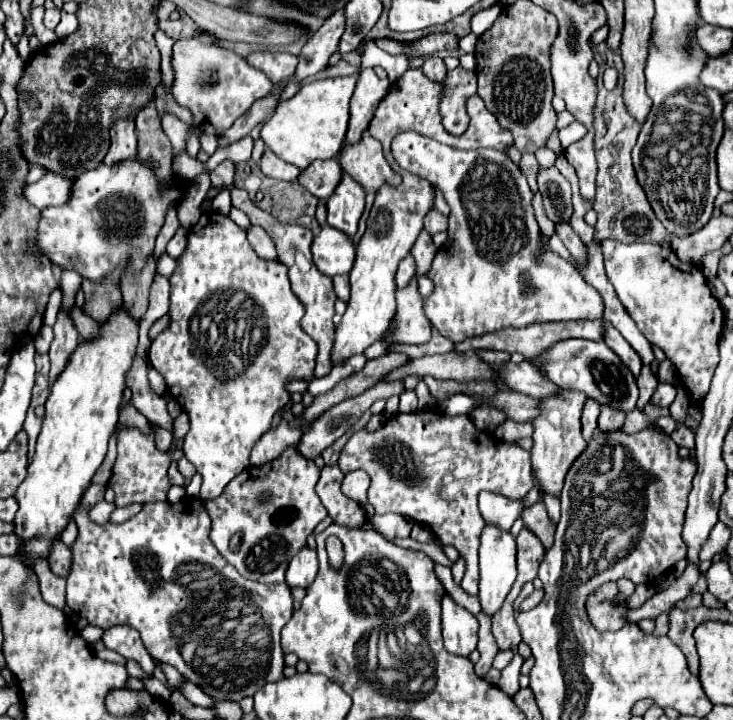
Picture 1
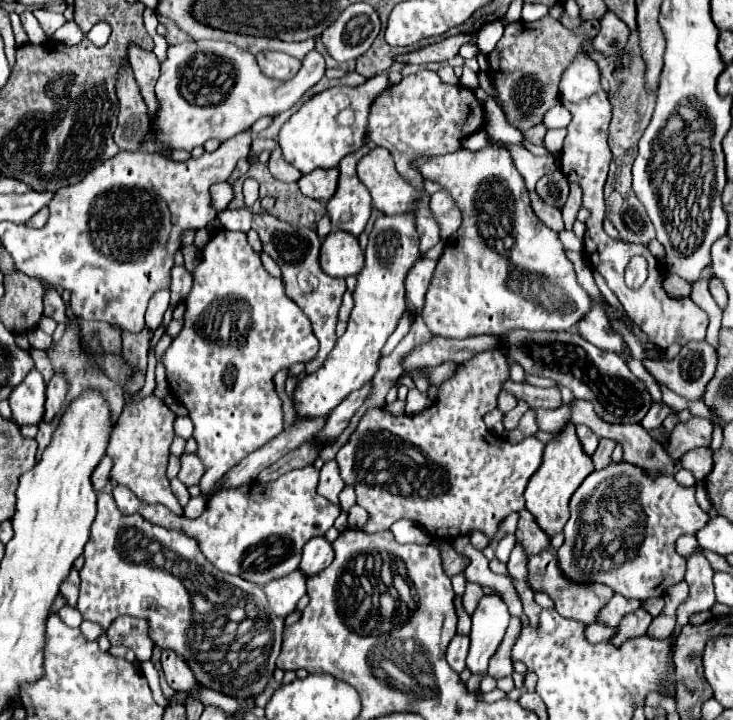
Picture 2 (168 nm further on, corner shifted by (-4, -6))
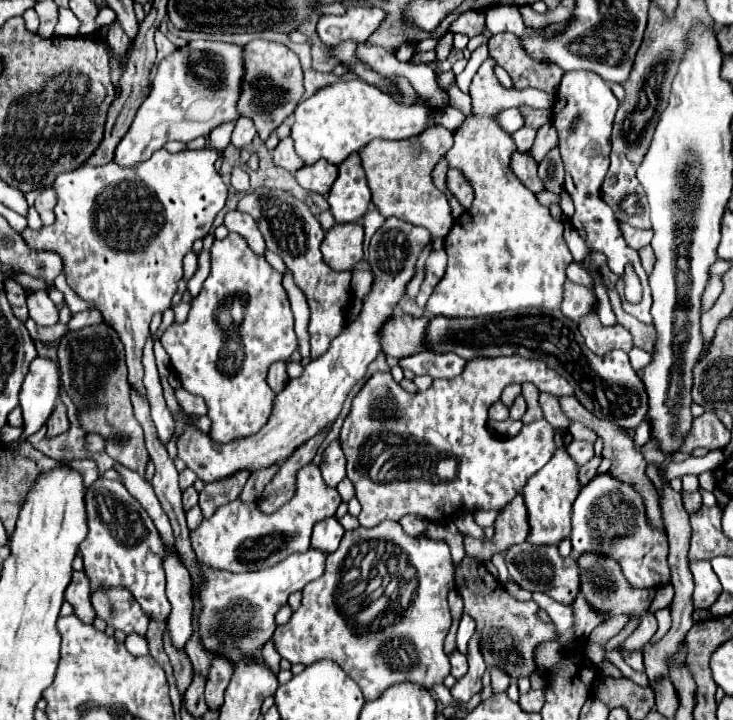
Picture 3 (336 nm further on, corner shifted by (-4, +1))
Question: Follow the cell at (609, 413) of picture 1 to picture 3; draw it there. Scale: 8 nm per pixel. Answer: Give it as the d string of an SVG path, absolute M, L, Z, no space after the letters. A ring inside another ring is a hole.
M594 456L588 464L580 466L580 484L582 484L582 486L596 474L596 470L598 470L598 466L600 466L600 460L602 460L602 456Z

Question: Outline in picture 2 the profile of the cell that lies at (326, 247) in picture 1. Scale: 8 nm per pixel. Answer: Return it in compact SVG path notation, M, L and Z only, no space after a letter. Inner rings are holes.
M332 231L322 243L320 267L330 277L358 275L364 267L364 253L358 239L346 231Z

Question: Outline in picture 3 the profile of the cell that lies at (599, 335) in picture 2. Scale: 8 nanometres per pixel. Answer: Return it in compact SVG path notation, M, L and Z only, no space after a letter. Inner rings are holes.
M568 280L566 290L564 290L564 306L560 308L562 314L568 316L572 322L580 324L580 320L590 316L594 308L596 308L594 292L584 286L576 286Z

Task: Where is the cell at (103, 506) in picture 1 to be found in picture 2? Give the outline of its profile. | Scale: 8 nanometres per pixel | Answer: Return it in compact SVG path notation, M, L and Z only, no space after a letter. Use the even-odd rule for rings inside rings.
M308 465L290 471L266 485L254 481L238 489L218 491L198 519L172 515L172 511L168 511L168 507L160 507L160 503L144 503L128 487L120 485L114 487L114 499L124 515L140 513L144 519L156 525L168 529L176 527L176 531L192 535L192 539L200 543L204 557L208 557L216 569L238 575L256 585L266 585L272 579L292 573L300 565L302 547L306 541L316 535L324 535L340 515L340 507L318 495L316 485L318 469Z

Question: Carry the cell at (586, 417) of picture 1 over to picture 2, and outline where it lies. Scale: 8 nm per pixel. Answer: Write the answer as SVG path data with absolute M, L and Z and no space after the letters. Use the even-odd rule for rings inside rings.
M576 425L576 435L582 443L582 449L586 455L592 455L598 447L598 437L592 433L592 429L588 429L586 425Z

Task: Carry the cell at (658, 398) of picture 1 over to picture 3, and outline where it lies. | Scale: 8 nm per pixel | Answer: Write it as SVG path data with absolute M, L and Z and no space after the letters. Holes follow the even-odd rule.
M646 418L646 420L642 420L642 422L640 422L640 426L636 428L634 444L636 444L636 446L642 446L642 444L646 444L646 442L650 440L650 436L652 436L652 424L650 424L650 422L648 422L648 418Z

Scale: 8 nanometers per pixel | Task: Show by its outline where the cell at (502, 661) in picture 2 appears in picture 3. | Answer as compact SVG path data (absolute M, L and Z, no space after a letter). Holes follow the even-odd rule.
M492 666L492 668L488 668L488 670L490 670L490 674L492 674L494 694L496 694L496 692L506 692L506 688L508 688L508 684L510 684L510 676L508 676L504 670L496 668L496 666Z

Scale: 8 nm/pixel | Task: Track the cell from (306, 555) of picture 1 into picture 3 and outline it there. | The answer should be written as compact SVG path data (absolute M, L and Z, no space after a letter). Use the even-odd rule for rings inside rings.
M334 516L328 518L328 520L322 520L322 522L318 522L314 526L310 548L330 554L330 552L334 552L338 548L342 534L344 534L344 528L340 526L340 522Z

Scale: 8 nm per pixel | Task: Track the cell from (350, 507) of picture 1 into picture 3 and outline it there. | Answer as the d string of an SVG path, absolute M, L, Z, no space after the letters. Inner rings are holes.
M332 442L324 456L322 456L322 462L320 462L320 472L322 472L322 480L326 482L326 486L330 488L336 488L338 482L346 476L346 470L344 470L344 452L340 448L340 442Z

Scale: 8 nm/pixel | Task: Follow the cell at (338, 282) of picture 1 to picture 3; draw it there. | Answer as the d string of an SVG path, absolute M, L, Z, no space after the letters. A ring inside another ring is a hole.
M354 270L352 272L352 290L358 298L362 298L372 286L372 272L370 270Z

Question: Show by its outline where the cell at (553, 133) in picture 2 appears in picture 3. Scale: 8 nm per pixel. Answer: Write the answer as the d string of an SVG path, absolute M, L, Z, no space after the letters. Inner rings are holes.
M548 122L542 128L538 128L538 134L536 134L536 140L534 140L534 146L532 146L534 160L540 162L556 146L558 146L558 134L556 134L554 124Z

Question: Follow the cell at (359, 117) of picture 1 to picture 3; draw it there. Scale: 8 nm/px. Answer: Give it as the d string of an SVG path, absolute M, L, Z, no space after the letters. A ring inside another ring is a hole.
M352 152L340 166L338 178L330 190L330 212L336 222L360 222L370 204L370 188L360 164L358 152Z

